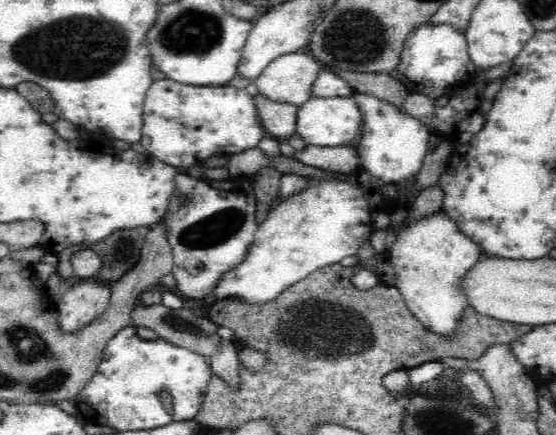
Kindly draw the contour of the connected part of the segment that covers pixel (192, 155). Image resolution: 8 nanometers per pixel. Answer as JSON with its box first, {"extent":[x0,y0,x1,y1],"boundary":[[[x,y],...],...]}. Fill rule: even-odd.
{"extent":[141,79,263,167],"boundary":[[[173,79],[153,81],[143,109],[141,145],[147,155],[173,167],[201,165],[211,155],[239,155],[249,149],[259,149],[263,125],[257,119],[255,101],[245,89],[235,87],[189,87]]]}

